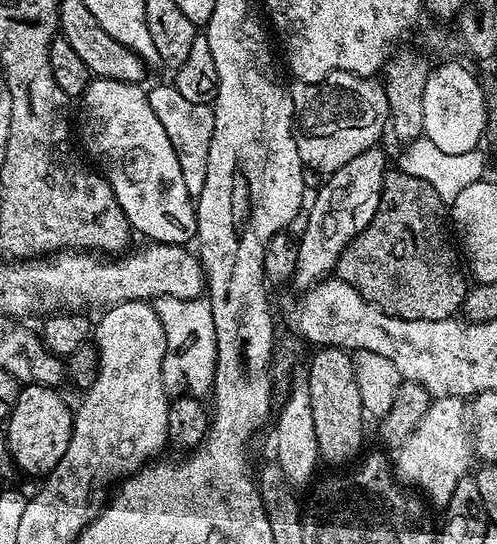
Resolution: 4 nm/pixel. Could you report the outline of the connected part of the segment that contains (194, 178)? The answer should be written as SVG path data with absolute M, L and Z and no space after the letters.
M173 83L158 84L148 91L148 102L156 118L168 133L168 142L172 142L174 156L180 161L180 171L184 178L184 187L192 197L199 197L206 191L208 182L208 150L212 146L212 130L214 129L214 110L211 105L200 102L187 102L174 88Z

